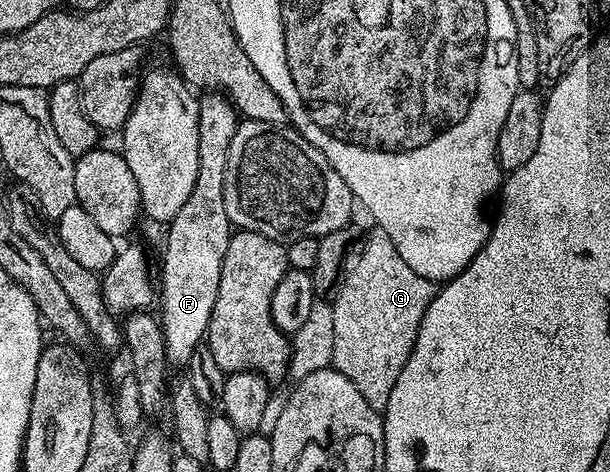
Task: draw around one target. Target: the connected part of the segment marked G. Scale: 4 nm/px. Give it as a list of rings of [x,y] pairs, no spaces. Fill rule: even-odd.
[[[376,225],[370,229],[358,252],[357,266],[344,274],[331,301],[335,321],[332,368],[347,375],[373,409],[384,411],[391,387],[411,355],[435,285],[403,263],[387,231]]]

